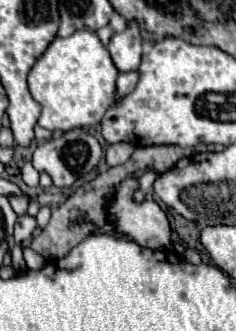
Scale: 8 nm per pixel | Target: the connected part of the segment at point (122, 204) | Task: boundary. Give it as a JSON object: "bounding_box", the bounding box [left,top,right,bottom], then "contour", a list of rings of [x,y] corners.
{"bounding_box":[107,177,171,249],"contour":[[[133,177],[125,179],[117,187],[117,193],[115,193],[115,197],[111,199],[111,203],[107,207],[109,217],[117,219],[117,229],[121,233],[131,235],[137,245],[149,247],[149,249],[171,249],[171,227],[169,227],[167,215],[161,211],[161,207],[153,199],[147,199],[143,203],[135,203],[131,199],[131,195],[133,195],[135,189],[137,189],[137,179],[133,179]]]}

